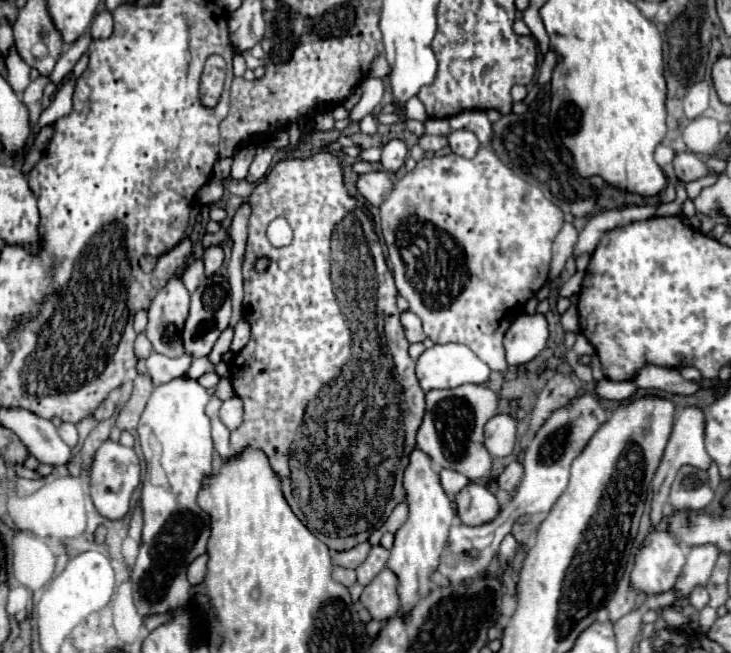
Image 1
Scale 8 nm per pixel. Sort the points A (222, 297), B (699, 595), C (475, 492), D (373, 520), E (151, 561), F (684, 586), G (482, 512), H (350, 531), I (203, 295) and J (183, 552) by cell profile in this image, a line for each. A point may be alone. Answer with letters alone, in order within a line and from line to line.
A I
B
C G
D H
E J
F

